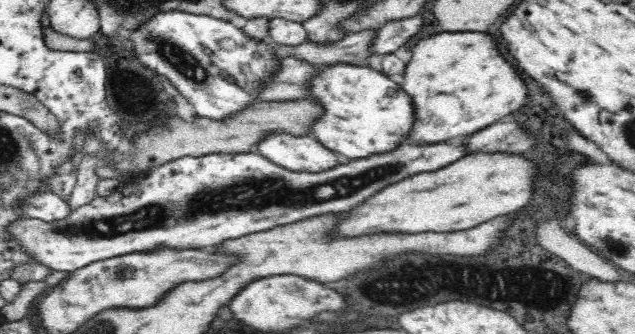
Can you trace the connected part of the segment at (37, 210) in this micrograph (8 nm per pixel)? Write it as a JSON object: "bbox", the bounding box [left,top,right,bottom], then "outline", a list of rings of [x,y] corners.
{"bbox":[22,193,73,223],"outline":[[[34,193],[24,201],[22,212],[28,218],[36,218],[52,223],[52,221],[62,221],[72,215],[73,209],[68,202],[62,200],[54,193]]]}

